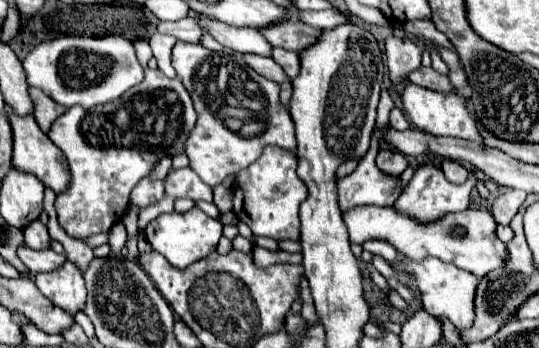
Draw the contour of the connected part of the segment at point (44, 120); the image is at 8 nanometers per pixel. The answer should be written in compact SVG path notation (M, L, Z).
M29 87L29 89L31 89L31 101L35 101L35 113L33 113L33 117L35 117L37 125L41 127L41 131L49 133L53 121L57 117L61 117L67 109L63 105L55 103L51 97L47 97L41 89L35 89L35 87Z

